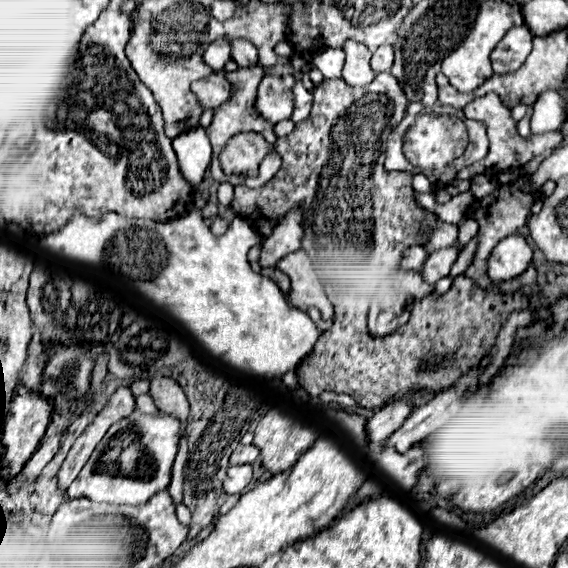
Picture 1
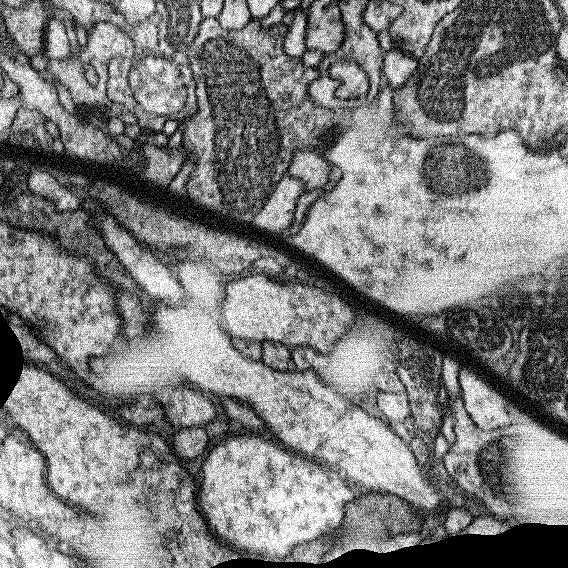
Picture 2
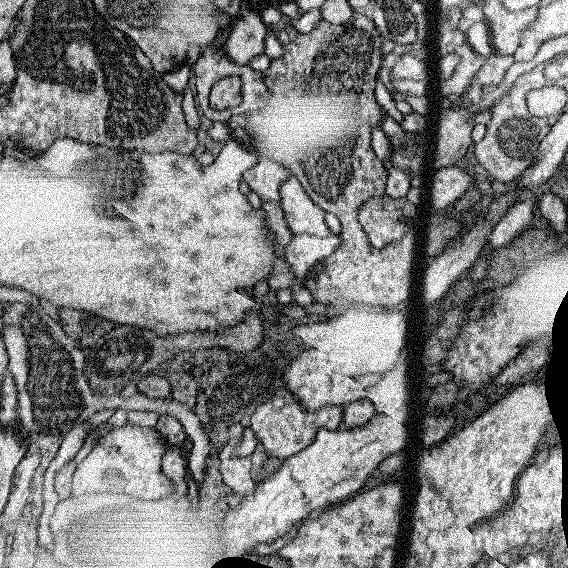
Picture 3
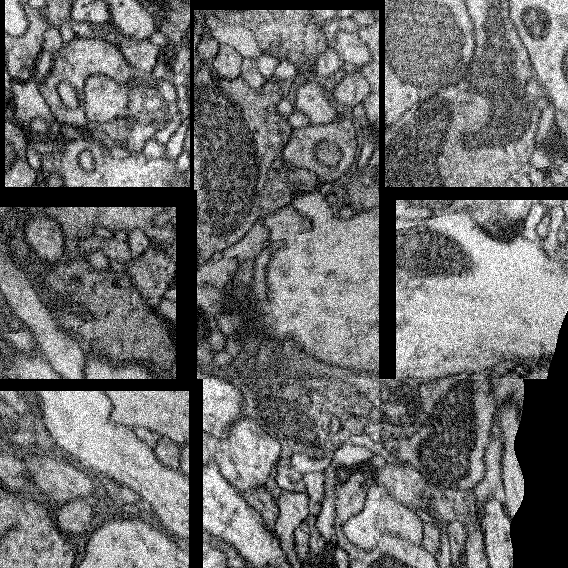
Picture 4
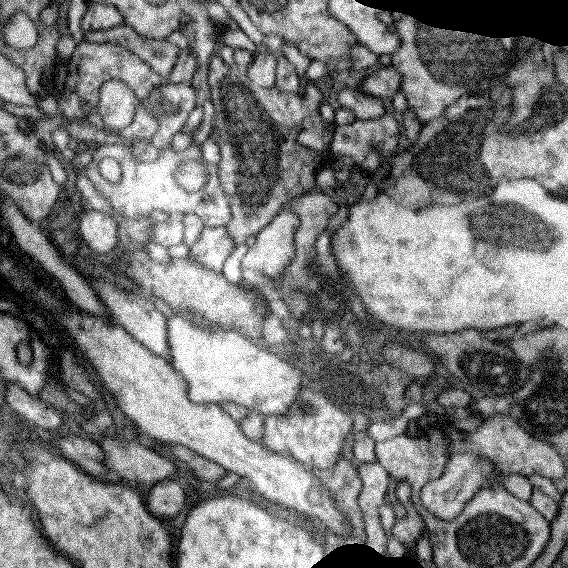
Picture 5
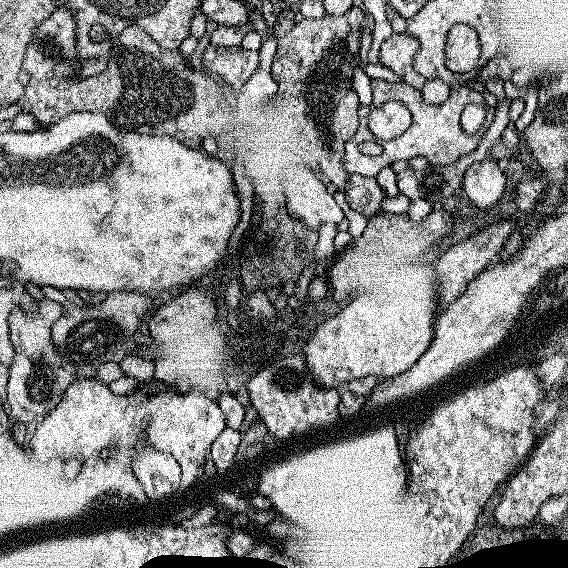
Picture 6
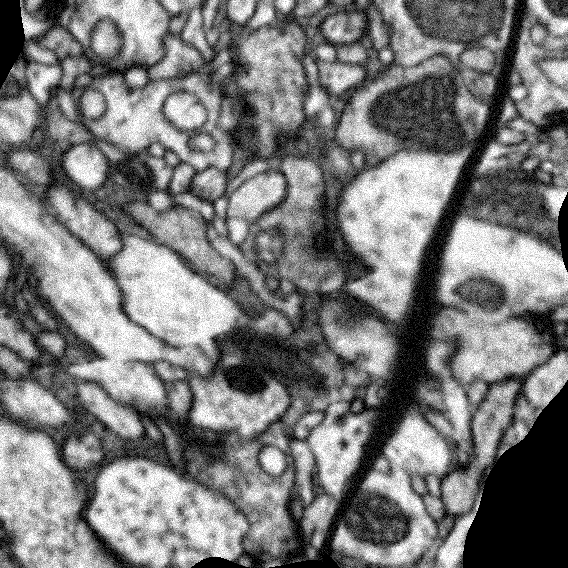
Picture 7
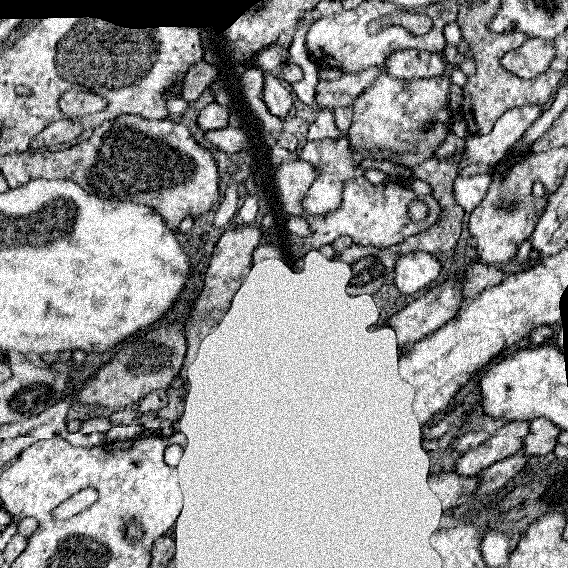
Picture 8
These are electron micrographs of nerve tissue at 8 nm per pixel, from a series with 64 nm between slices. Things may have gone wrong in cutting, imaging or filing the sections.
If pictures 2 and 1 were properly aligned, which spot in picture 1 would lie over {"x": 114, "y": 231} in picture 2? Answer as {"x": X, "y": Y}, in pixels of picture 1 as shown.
{"x": 492, "y": 353}

